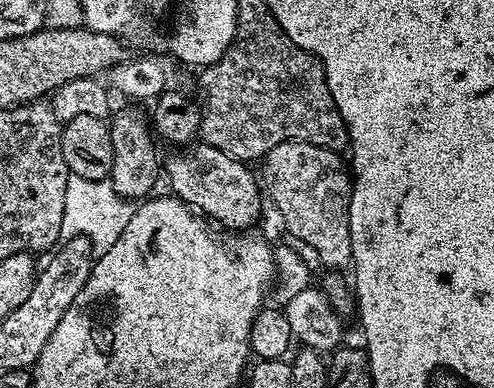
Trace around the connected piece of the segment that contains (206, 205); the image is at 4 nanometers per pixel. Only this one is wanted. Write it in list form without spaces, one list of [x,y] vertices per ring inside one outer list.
[[[196,144],[183,152],[176,152],[172,159],[166,162],[166,182],[172,185],[171,193],[193,210],[207,216],[213,223],[221,222],[232,230],[244,230],[256,222],[260,214],[260,186],[252,175],[253,167],[230,157],[226,152],[207,144]]]

